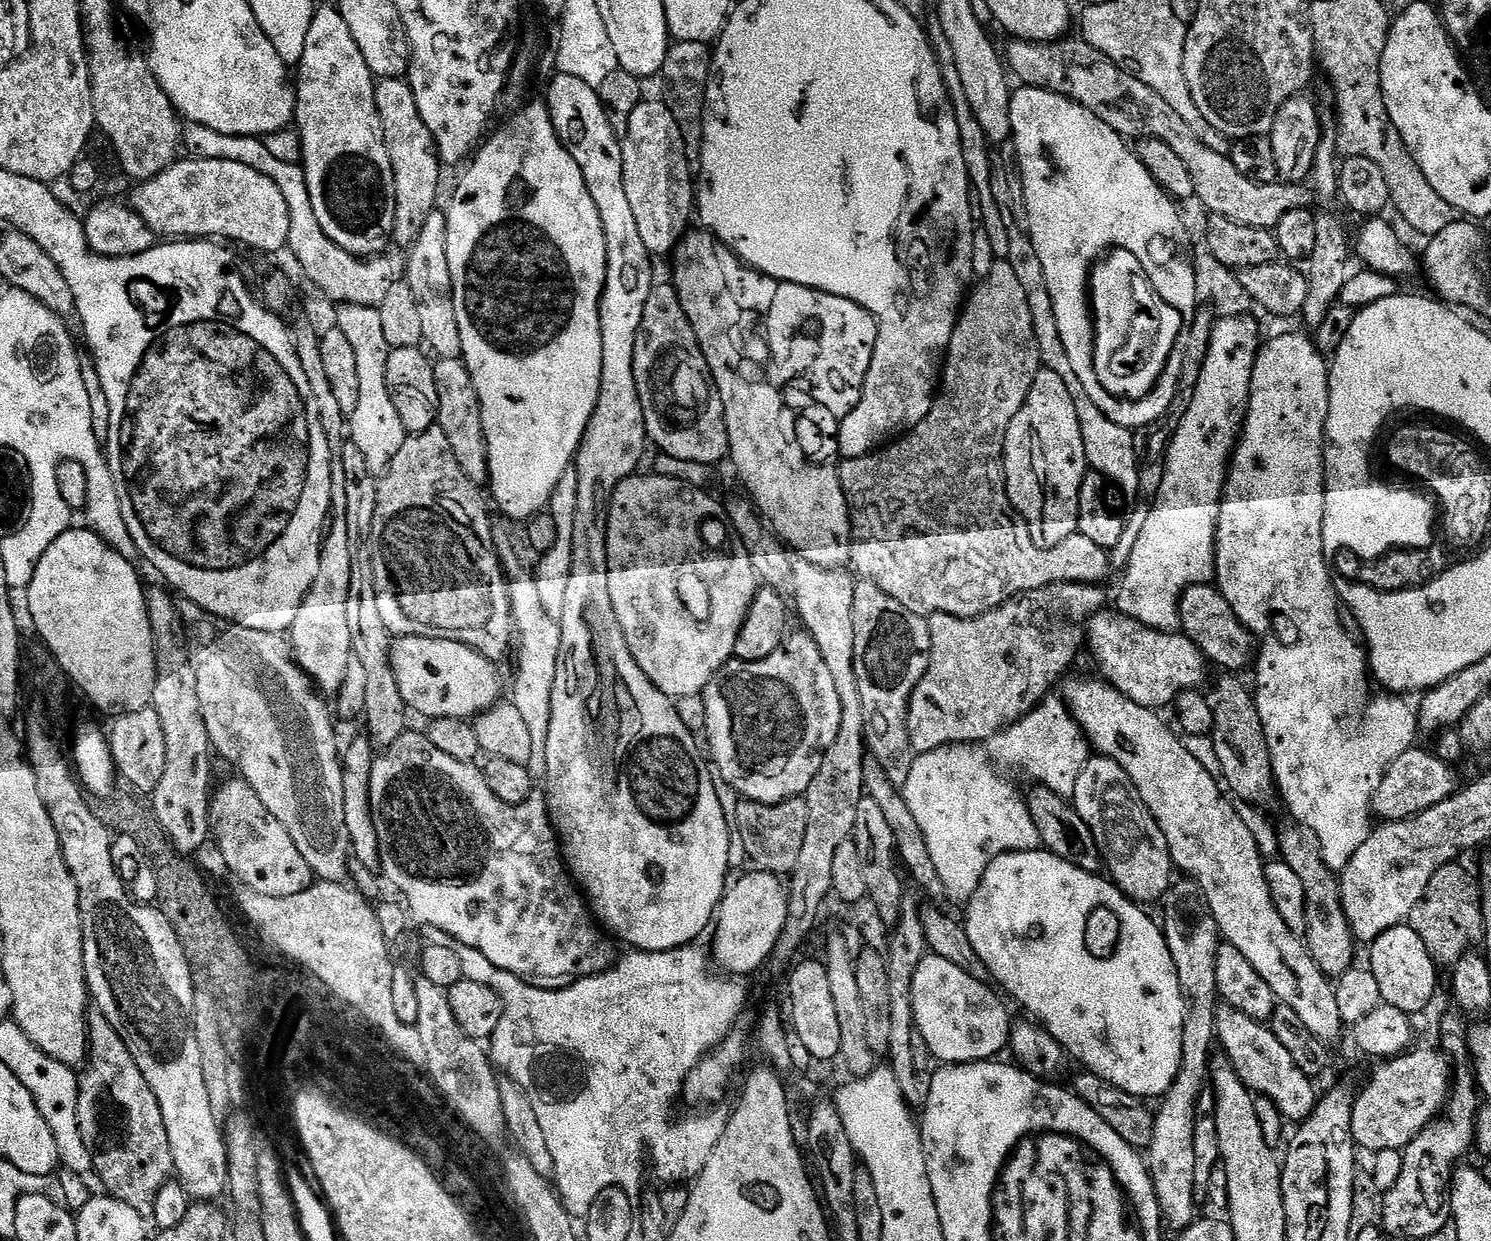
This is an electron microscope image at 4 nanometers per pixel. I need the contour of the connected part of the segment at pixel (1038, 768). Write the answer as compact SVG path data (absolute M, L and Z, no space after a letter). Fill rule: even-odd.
M1052 694L1021 720L1017 720L1012 727L1000 733L998 742L994 745L994 754L1008 764L1028 764L1028 768L1032 768L1036 776L1051 785L1063 778L1072 777L1077 770L1083 768L1090 757L1090 744L1069 705Z

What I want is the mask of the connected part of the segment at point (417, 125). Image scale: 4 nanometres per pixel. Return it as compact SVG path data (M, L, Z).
M384 78L376 86L376 105L380 111L380 117L384 120L384 141L390 154L390 165L393 167L394 182L397 186L396 198L396 224L394 240L395 243L411 246L422 234L430 214L437 211L436 199L440 196L440 169L442 163L437 155L436 140L422 120L419 113L418 103L412 93L409 81L404 78Z

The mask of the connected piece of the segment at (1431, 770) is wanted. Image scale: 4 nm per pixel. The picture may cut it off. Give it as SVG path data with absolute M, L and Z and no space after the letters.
M1413 746L1396 760L1390 766L1390 771L1385 773L1384 781L1380 783L1380 789L1376 792L1374 800L1378 805L1378 812L1380 812L1385 821L1391 822L1394 820L1407 820L1413 816L1419 814L1419 812L1425 812L1430 806L1434 806L1438 802L1442 802L1446 798L1450 798L1458 791L1458 783L1456 784L1456 776L1448 769L1449 761L1445 759L1443 755L1437 754L1435 751L1427 752L1424 748L1419 746Z

